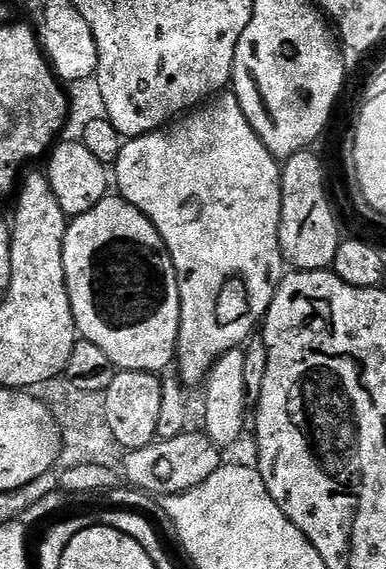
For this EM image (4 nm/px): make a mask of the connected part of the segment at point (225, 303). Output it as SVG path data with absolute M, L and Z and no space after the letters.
M226 89L220 95L208 100L204 105L178 118L172 125L166 125L160 131L153 131L150 135L140 135L137 139L130 139L124 144L115 164L115 187L119 190L120 198L127 200L135 209L139 209L155 225L160 233L173 268L177 274L179 285L179 337L177 338L177 353L175 356L176 374L186 388L200 388L209 377L209 371L217 364L219 357L228 351L240 348L258 330L264 320L271 301L275 297L277 287L287 271L284 255L281 253L281 167L276 155L273 155L263 145L263 141L255 133L255 129L247 121L243 109L239 105L237 96L232 90Z

